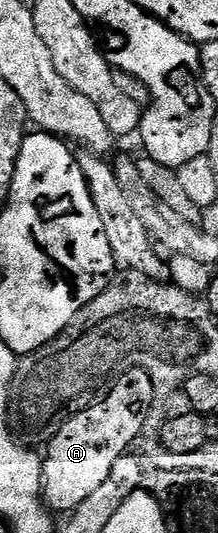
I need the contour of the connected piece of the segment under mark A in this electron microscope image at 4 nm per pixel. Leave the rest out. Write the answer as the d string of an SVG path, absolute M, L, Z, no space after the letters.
M133 368L116 381L114 389L99 404L60 426L56 438L45 449L42 462L42 498L51 513L73 513L84 498L104 483L112 466L116 466L116 458L131 451L130 443L141 434L146 415L155 404L152 378L144 370Z

